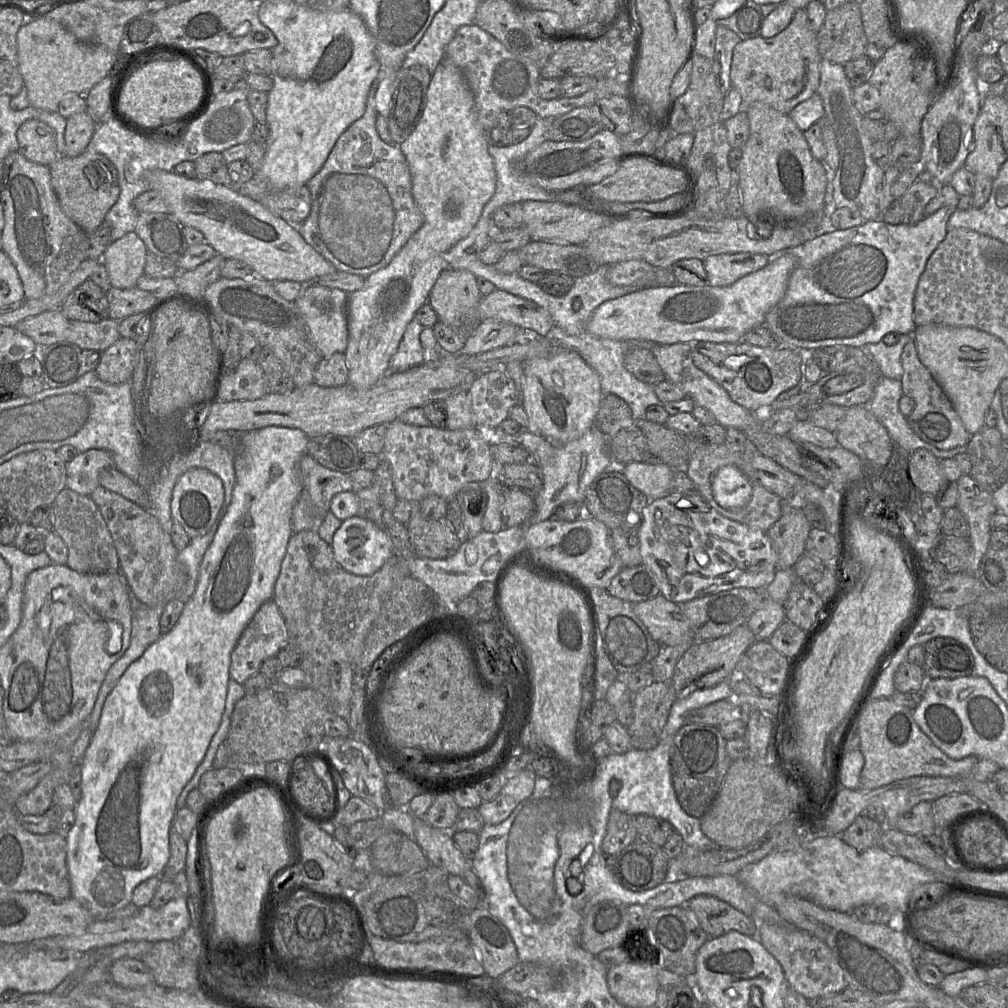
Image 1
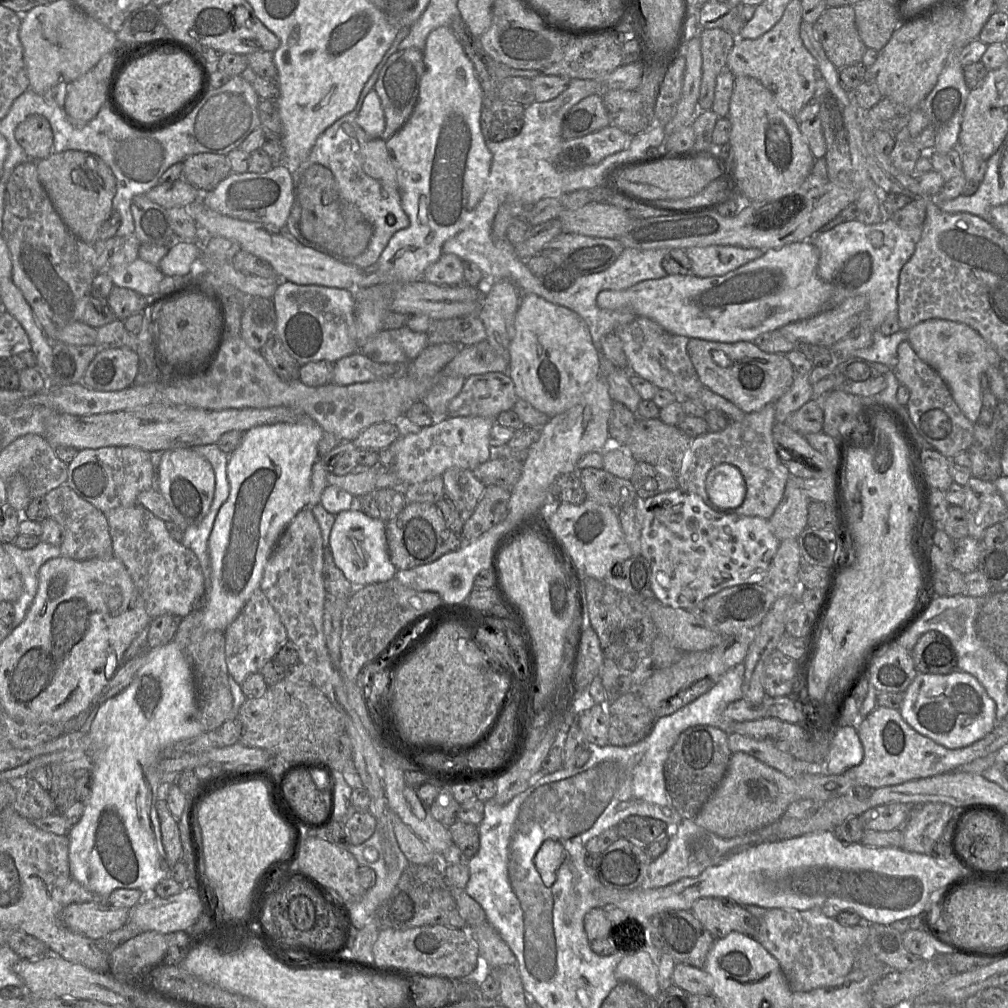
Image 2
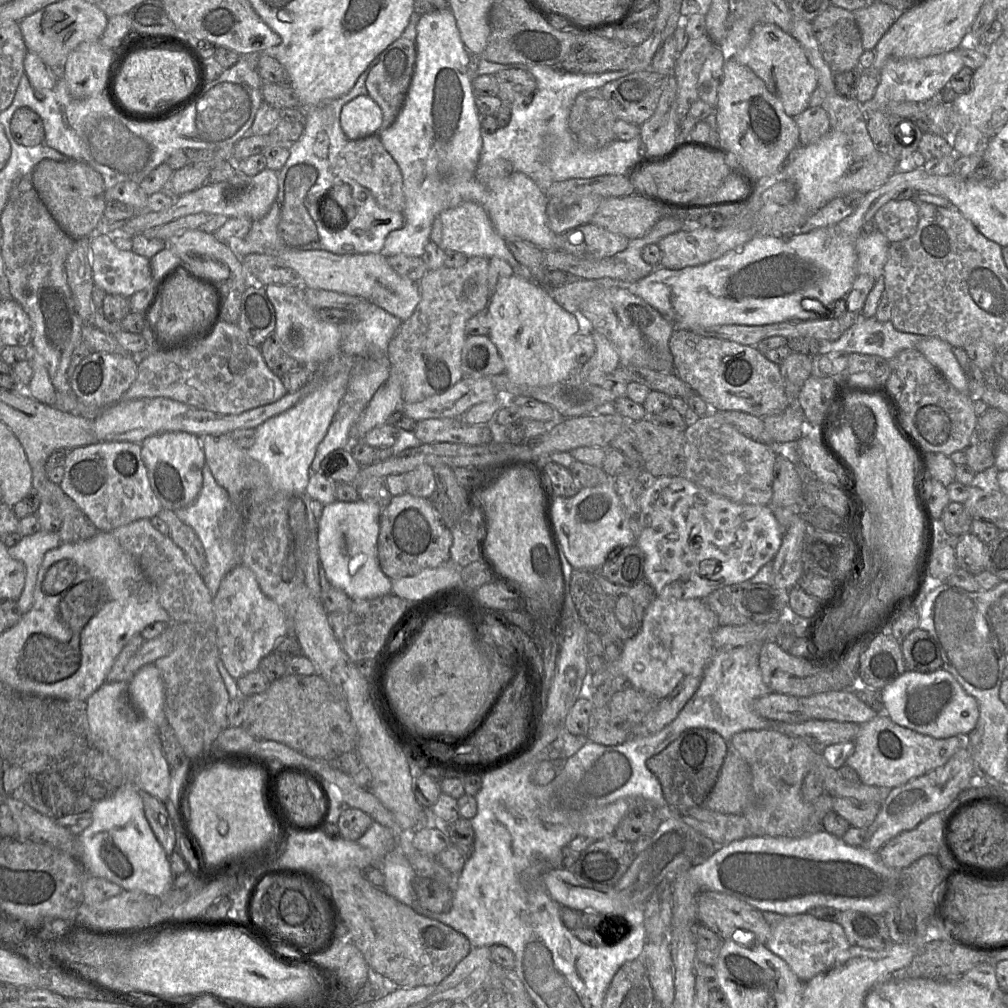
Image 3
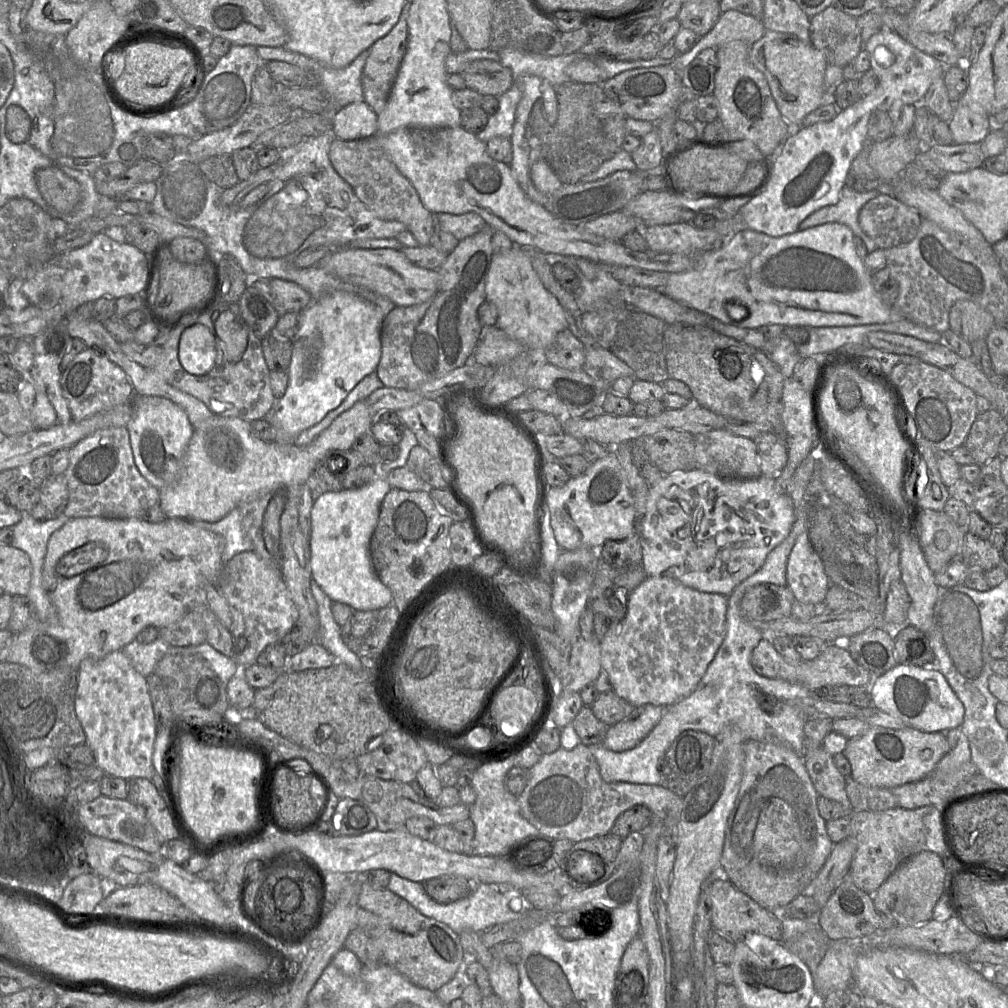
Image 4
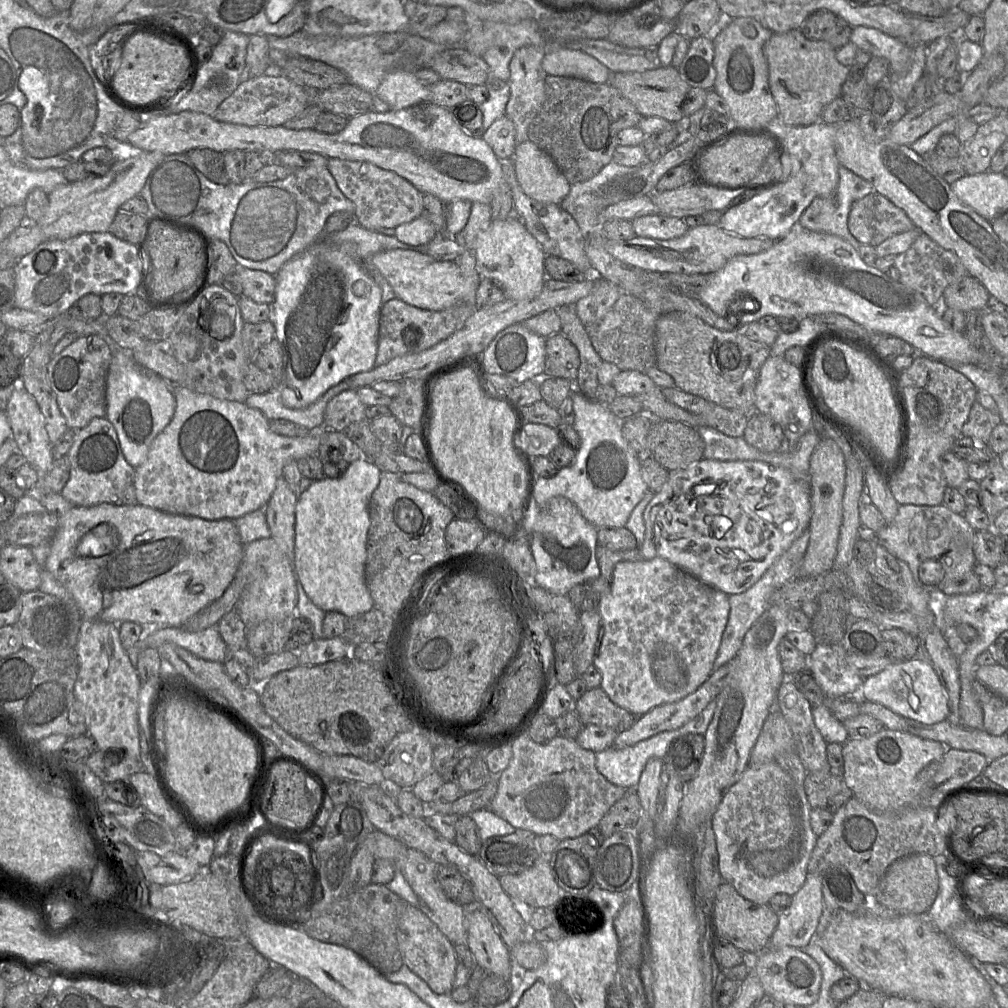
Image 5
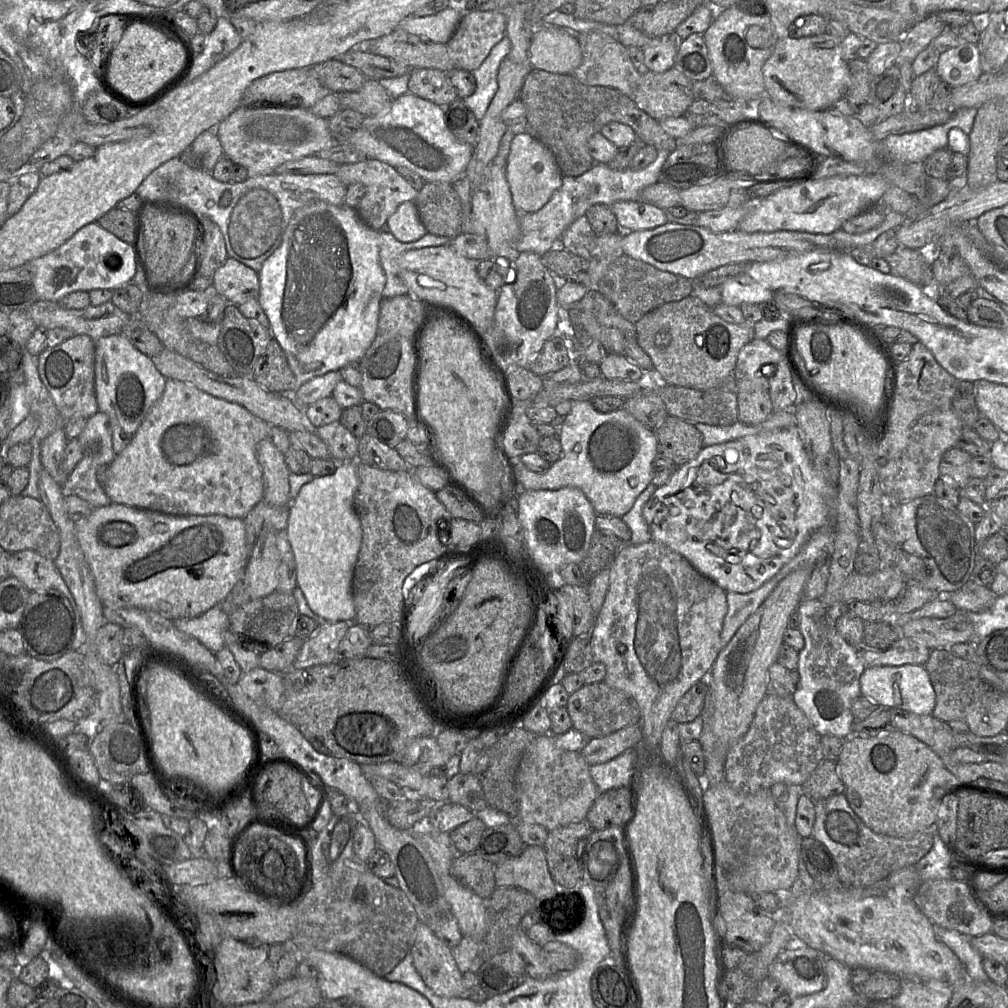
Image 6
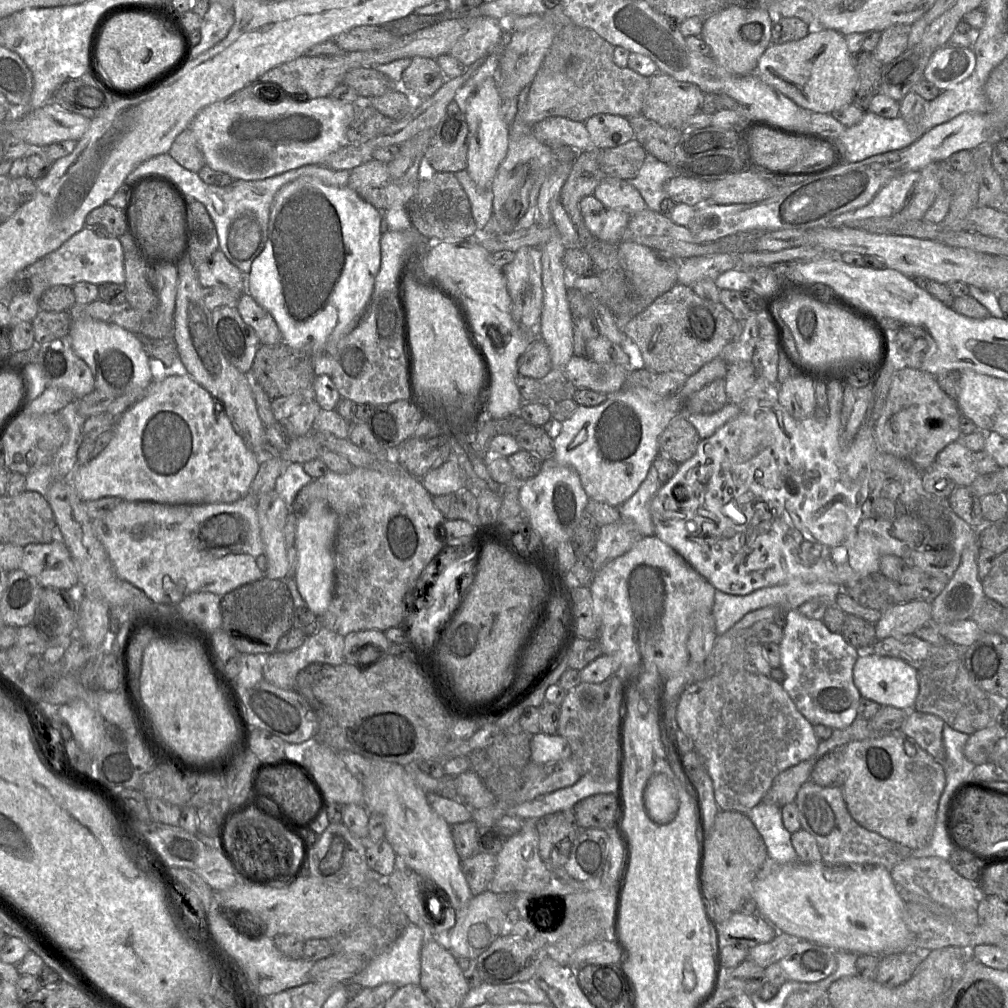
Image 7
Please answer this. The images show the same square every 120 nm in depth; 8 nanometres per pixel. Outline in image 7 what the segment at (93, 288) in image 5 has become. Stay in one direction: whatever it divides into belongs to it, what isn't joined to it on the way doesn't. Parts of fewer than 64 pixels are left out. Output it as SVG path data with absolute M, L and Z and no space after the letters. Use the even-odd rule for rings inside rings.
M86 226L43 258L50 286L72 287L78 282L90 282L95 285L107 282L124 284L126 281L124 249L119 238L101 234Z

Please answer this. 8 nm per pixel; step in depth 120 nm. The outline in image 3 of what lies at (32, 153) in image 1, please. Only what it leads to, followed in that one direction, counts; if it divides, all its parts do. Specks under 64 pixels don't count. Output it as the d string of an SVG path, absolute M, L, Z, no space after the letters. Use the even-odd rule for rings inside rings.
M27 107L18 108L11 119L10 130L14 140L23 146L44 144L45 130L41 117Z

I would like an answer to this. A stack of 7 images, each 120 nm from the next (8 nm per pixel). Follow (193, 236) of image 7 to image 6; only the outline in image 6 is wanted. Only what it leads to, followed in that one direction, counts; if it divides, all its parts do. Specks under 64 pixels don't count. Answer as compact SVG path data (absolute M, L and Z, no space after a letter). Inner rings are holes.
M200 216L199 219L204 231L200 274L204 278L211 278L215 271L224 264L228 254L223 235L217 224L206 216Z

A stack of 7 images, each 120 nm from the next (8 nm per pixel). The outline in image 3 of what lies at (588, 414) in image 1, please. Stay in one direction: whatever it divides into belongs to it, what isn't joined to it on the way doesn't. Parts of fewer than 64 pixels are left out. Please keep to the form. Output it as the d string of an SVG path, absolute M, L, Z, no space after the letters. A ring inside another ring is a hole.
M516 274L500 280L487 309L491 316L489 337L497 346L506 374L514 383L551 387L580 366L572 345L575 335L584 330L582 314L564 309L537 283Z

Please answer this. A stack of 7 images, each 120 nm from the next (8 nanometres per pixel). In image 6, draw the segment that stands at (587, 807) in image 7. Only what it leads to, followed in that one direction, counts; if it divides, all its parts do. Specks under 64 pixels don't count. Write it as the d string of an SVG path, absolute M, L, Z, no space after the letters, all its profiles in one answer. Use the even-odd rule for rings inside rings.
M631 785L601 791L590 807L586 820L594 830L623 826L632 815L635 794Z

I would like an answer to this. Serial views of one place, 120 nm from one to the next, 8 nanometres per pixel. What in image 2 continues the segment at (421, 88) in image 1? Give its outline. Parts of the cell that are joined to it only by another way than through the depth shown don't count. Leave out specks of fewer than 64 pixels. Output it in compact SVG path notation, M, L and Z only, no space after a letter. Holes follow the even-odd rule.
M417 48L397 50L389 56L382 67L373 90L378 94L385 117L385 127L380 137L387 140L410 118L417 104L421 77L425 66L423 53Z

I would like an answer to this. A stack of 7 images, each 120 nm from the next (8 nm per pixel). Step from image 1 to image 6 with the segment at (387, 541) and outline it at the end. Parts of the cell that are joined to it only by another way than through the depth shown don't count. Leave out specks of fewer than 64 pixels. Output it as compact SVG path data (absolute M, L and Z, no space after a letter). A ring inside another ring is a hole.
M340 462L331 475L314 477L289 505L285 529L296 565L298 586L309 608L325 622L354 622L352 579L362 540L353 497L358 486L357 462Z

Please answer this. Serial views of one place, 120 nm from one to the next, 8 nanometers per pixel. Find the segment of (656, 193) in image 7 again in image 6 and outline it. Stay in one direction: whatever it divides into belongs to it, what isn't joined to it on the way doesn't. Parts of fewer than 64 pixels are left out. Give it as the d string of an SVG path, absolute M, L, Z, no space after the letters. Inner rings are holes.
M666 150L657 151L656 158L648 164L645 168L640 170L632 170L629 168L615 170L608 166L608 164L595 163L593 167L586 172L586 175L581 176L581 180L587 180L588 182L599 183L600 194L589 197L590 204L585 208L587 209L595 204L603 204L608 207L618 201L626 200L638 200L642 190L658 181L661 169L669 156L669 152Z

